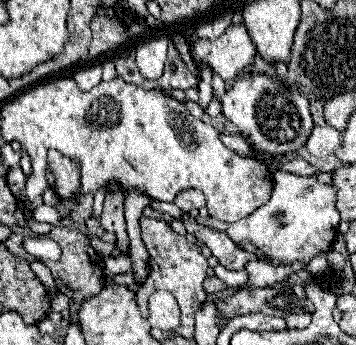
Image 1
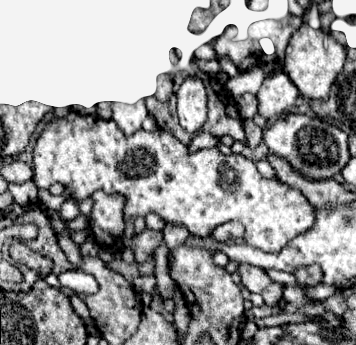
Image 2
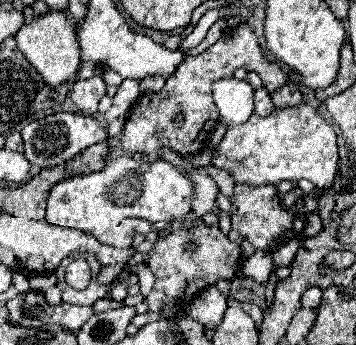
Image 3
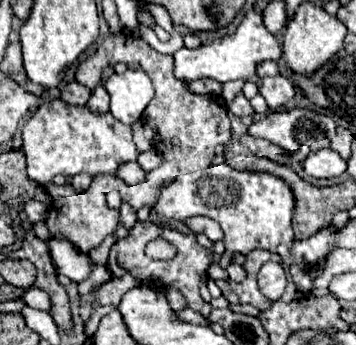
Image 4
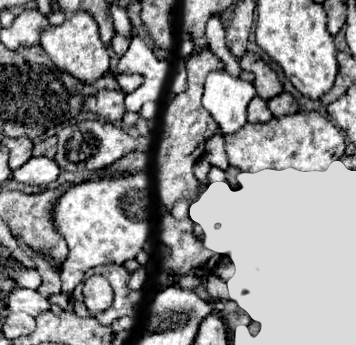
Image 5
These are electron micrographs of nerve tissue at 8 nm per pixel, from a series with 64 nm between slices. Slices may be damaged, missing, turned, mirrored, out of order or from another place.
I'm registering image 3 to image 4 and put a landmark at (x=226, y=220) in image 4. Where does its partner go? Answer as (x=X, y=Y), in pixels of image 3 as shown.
(x=106, y=219)

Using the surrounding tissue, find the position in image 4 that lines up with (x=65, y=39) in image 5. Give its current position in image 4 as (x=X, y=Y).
(x=325, y=25)

